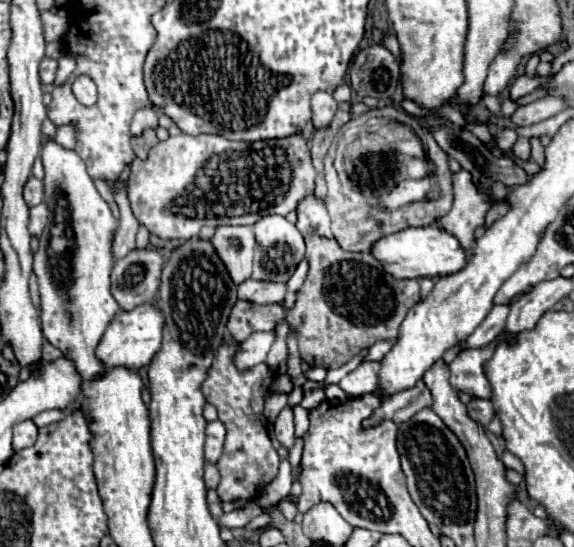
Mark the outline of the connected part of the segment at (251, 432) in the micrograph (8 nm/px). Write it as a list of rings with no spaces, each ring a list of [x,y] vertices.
[[[222,341],[220,349],[216,349],[216,357],[202,385],[206,401],[218,409],[218,419],[226,427],[224,453],[216,463],[222,477],[216,491],[222,501],[234,501],[240,497],[258,497],[264,491],[264,487],[276,477],[280,465],[280,457],[274,451],[266,431],[266,419],[262,417],[262,405],[266,397],[272,393],[270,385],[274,381],[274,373],[266,363],[238,371],[234,365],[238,347],[240,347],[238,341],[230,343]]]

